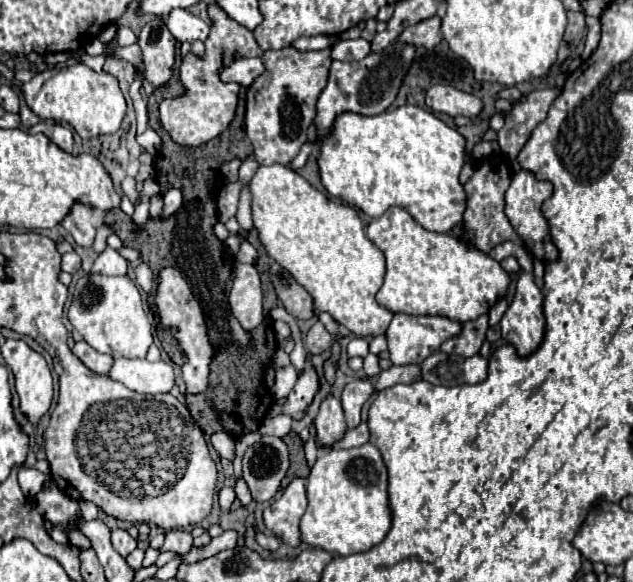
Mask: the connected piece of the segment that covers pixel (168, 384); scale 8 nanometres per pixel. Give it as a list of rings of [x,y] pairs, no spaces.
[[[116,359],[108,375],[132,391],[148,395],[168,393],[174,387],[172,365],[164,361],[150,363],[146,359]]]

